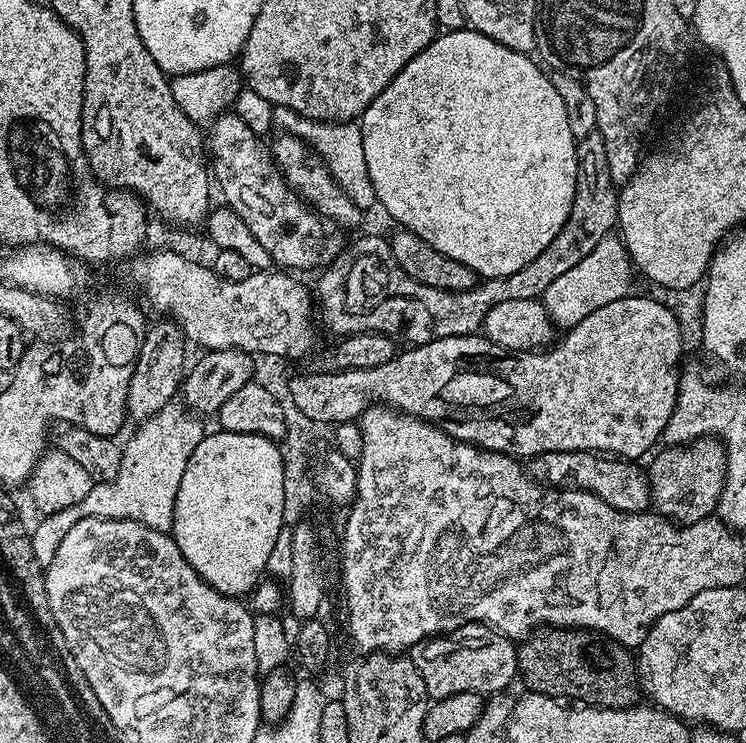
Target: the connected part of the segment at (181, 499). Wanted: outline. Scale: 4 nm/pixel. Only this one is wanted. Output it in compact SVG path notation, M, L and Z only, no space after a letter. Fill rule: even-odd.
M209 431L194 446L194 454L186 462L186 474L178 486L178 498L174 498L174 518L170 533L173 542L182 550L182 558L214 590L227 596L244 598L261 583L267 569L270 552L278 540L283 520L283 462L281 445L265 436Z

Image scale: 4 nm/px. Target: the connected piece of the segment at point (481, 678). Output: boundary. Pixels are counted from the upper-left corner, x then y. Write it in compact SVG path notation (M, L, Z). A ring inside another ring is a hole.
M463 624L460 628L451 629L447 634L441 634L429 639L427 643L418 644L411 649L412 665L422 674L422 682L426 682L426 690L433 701L450 698L452 694L478 692L481 694L500 694L513 679L518 676L516 654L518 648L513 641L504 636L489 624Z

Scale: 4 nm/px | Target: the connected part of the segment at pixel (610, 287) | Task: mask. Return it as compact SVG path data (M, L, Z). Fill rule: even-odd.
M609 234L578 266L573 266L571 270L566 270L562 278L557 278L555 282L550 282L550 286L544 292L542 303L548 311L548 319L552 321L557 329L567 330L586 314L594 314L598 306L606 306L606 302L614 302L618 298L629 295L632 284L632 274L634 275L634 265L624 241L616 234Z

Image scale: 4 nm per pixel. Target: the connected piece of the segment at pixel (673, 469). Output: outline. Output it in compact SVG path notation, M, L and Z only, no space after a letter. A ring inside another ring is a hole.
M705 438L693 440L687 446L668 446L663 450L665 452L657 451L651 457L652 465L646 468L650 500L655 511L681 526L709 519L717 511L720 495L724 492L728 471L725 445Z

